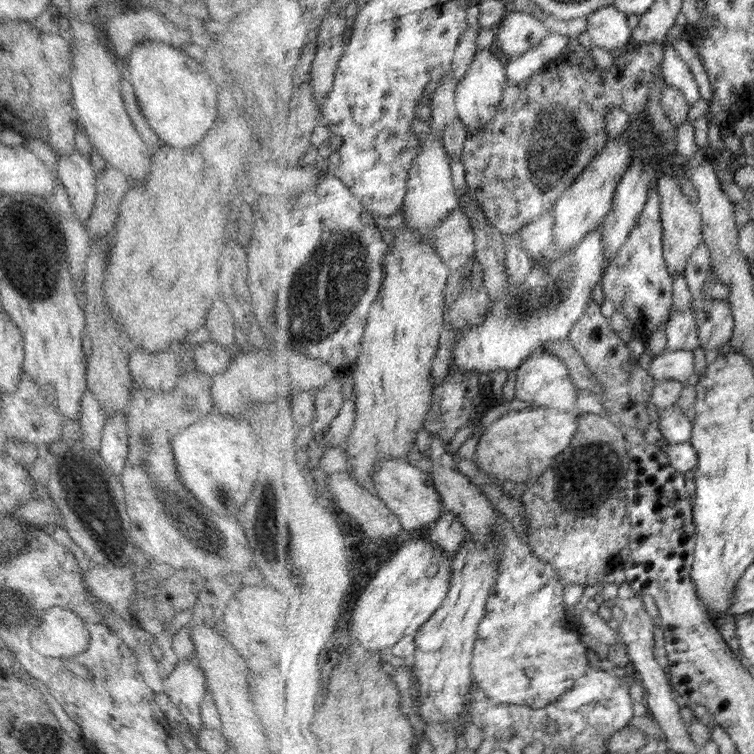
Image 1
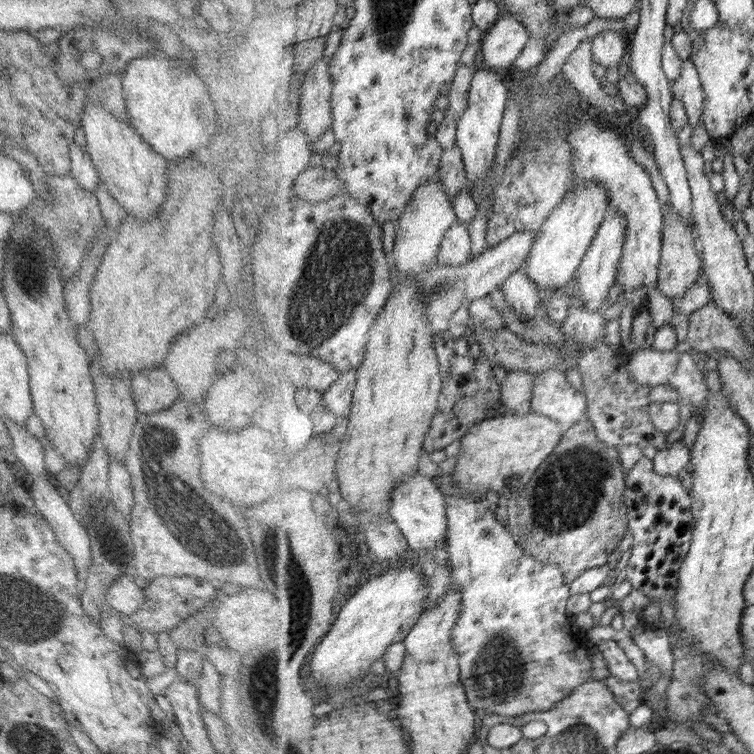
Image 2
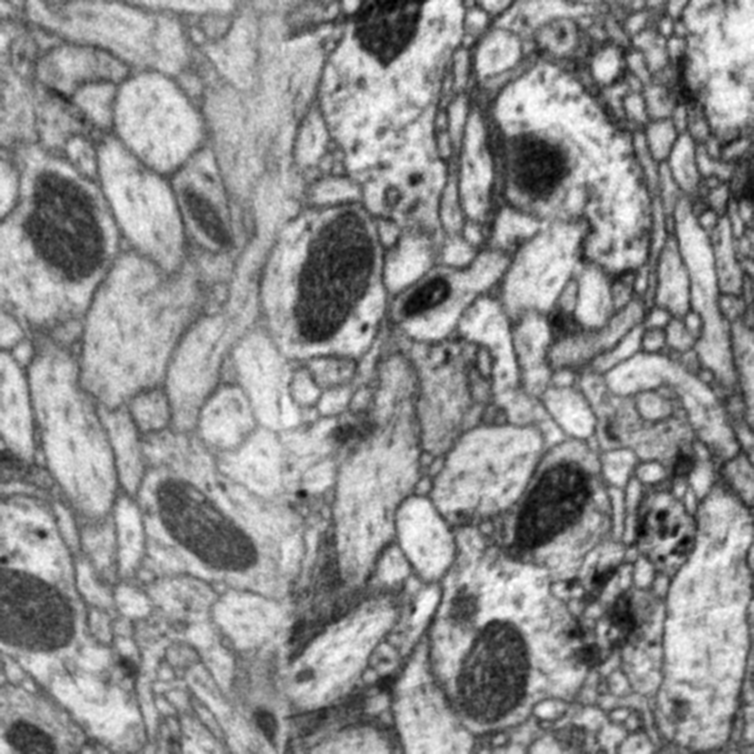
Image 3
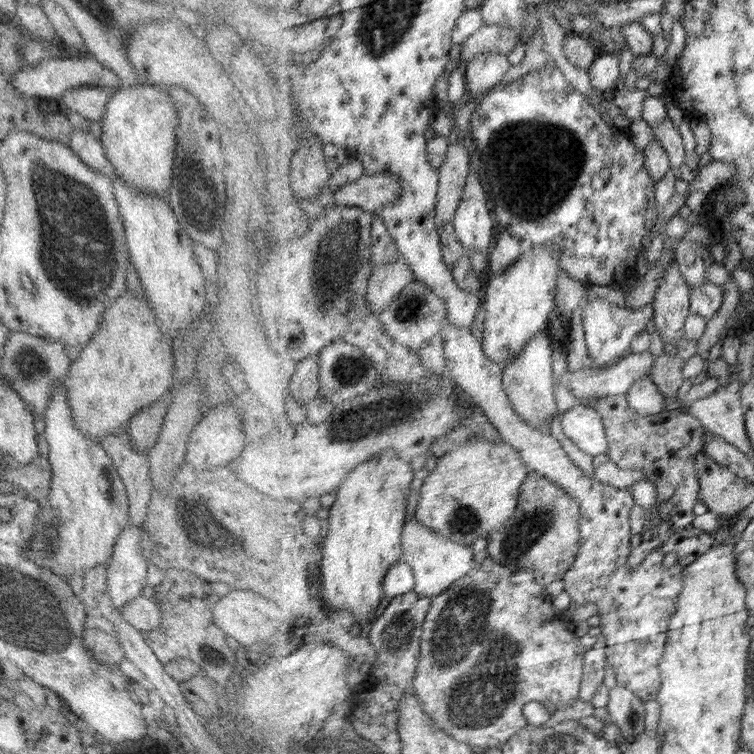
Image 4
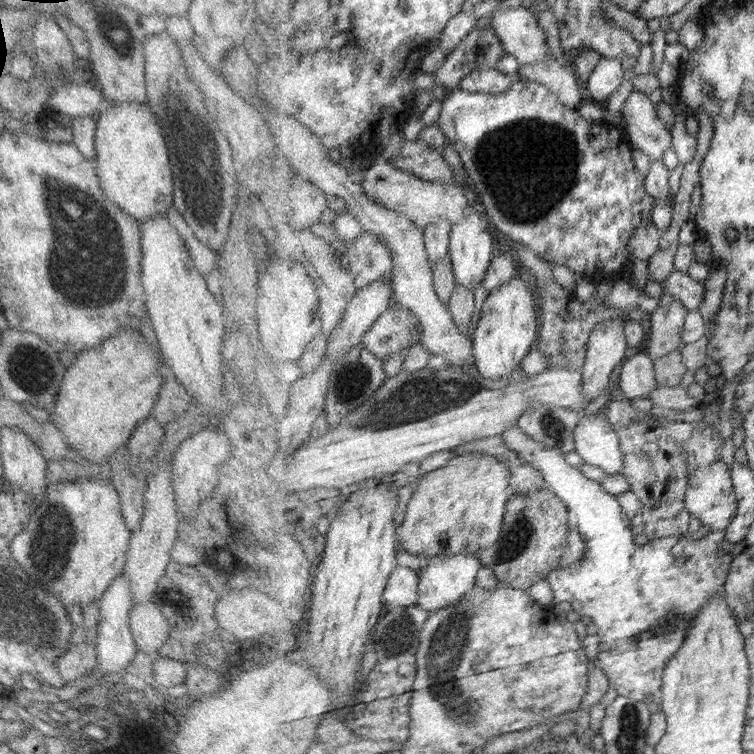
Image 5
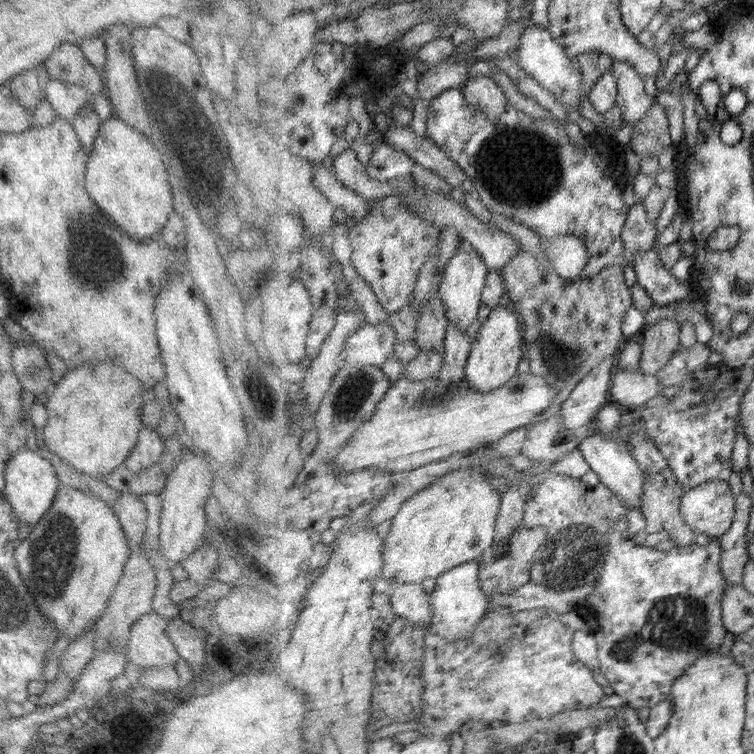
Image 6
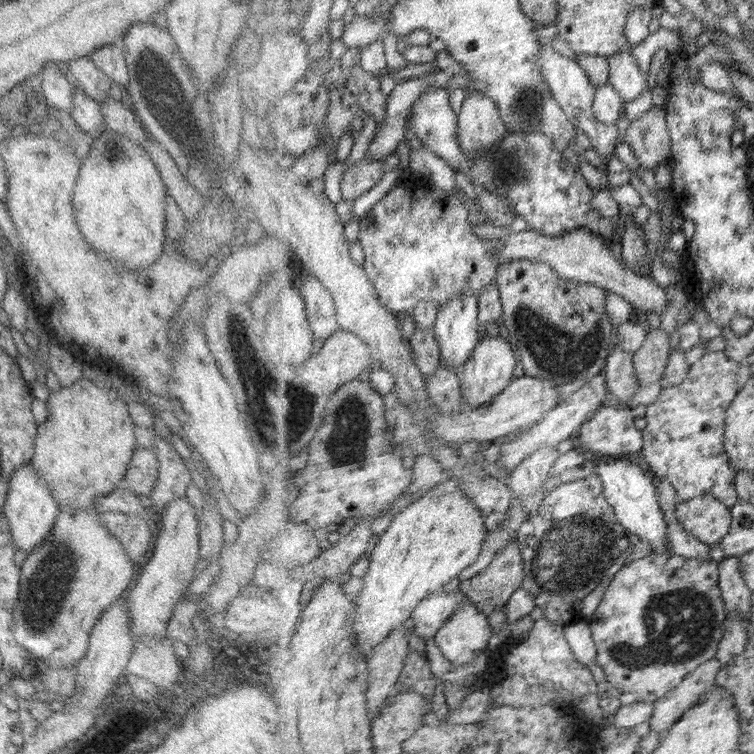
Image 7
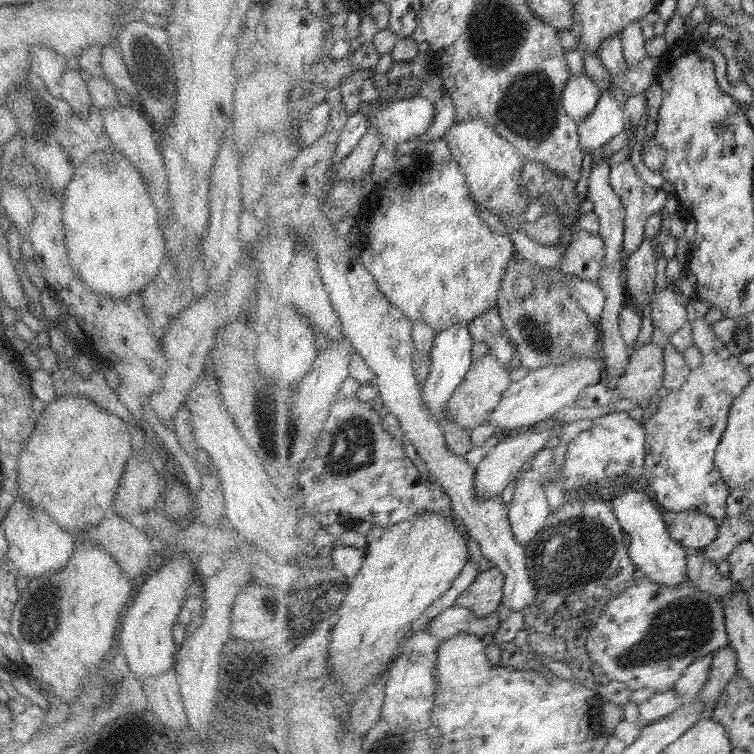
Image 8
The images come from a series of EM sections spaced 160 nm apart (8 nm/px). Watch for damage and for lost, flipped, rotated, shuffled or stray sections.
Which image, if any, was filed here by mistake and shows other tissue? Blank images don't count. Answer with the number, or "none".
none

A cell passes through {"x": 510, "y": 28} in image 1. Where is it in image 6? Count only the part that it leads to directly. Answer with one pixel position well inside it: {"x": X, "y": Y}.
{"x": 482, "y": 91}

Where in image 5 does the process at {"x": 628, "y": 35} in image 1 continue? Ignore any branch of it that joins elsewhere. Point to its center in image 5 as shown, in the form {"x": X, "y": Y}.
{"x": 609, "y": 75}

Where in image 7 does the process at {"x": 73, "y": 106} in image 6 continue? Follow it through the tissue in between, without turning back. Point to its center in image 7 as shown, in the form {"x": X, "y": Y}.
{"x": 57, "y": 90}

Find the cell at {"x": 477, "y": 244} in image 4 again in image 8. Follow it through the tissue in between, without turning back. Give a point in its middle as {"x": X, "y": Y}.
{"x": 452, "y": 356}

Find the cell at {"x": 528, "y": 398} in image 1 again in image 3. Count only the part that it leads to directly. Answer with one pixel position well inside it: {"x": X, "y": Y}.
{"x": 567, "y": 405}

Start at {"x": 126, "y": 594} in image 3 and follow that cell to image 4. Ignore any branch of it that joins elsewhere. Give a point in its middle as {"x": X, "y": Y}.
{"x": 142, "y": 614}

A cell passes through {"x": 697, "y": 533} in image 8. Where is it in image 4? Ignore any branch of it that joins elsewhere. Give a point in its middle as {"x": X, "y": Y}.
{"x": 722, "y": 492}

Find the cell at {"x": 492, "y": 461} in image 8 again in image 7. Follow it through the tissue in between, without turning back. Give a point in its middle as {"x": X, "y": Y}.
{"x": 564, "y": 423}

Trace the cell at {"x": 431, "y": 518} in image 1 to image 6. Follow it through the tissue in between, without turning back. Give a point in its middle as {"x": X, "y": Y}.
{"x": 460, "y": 605}

